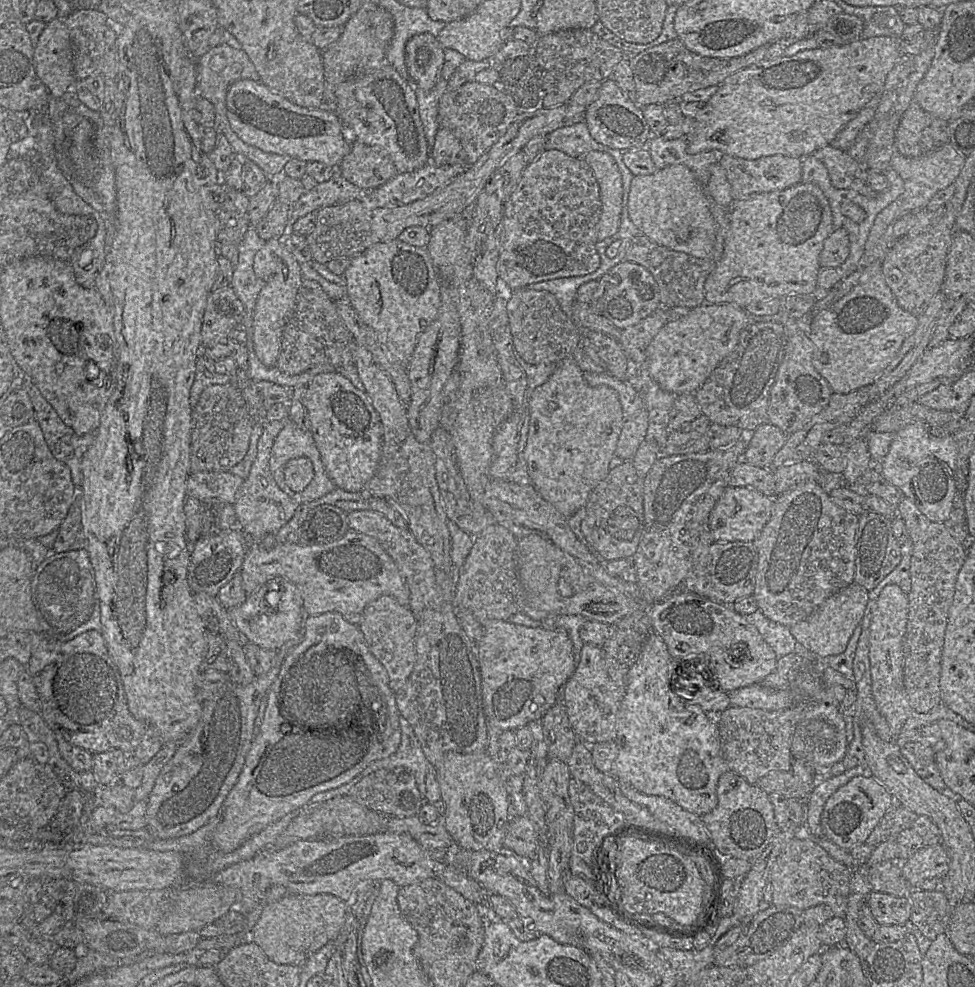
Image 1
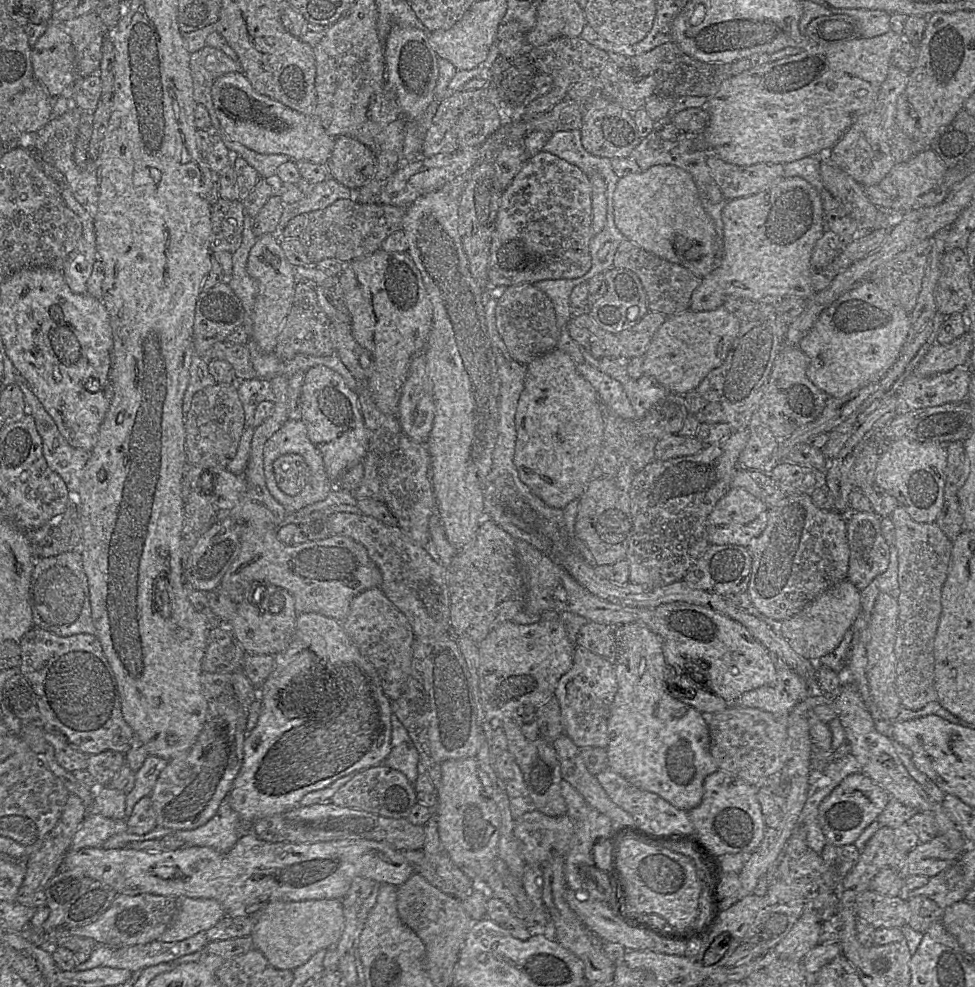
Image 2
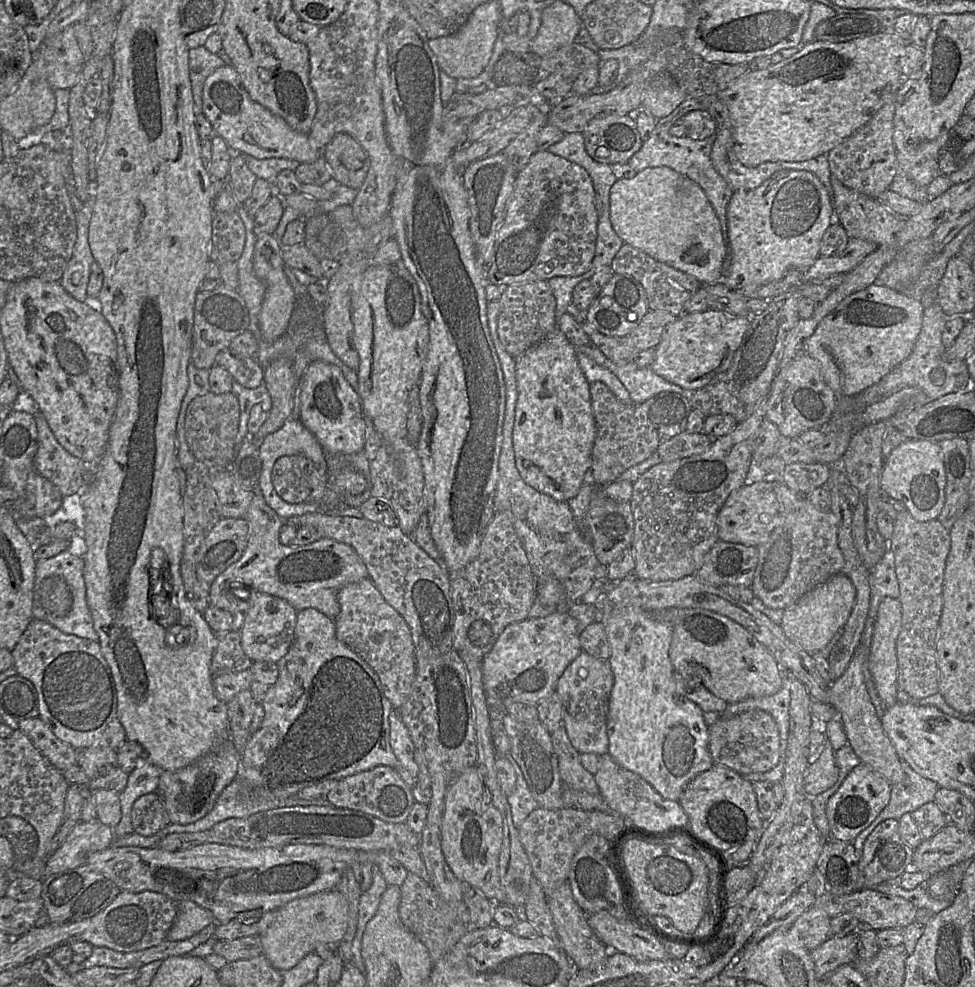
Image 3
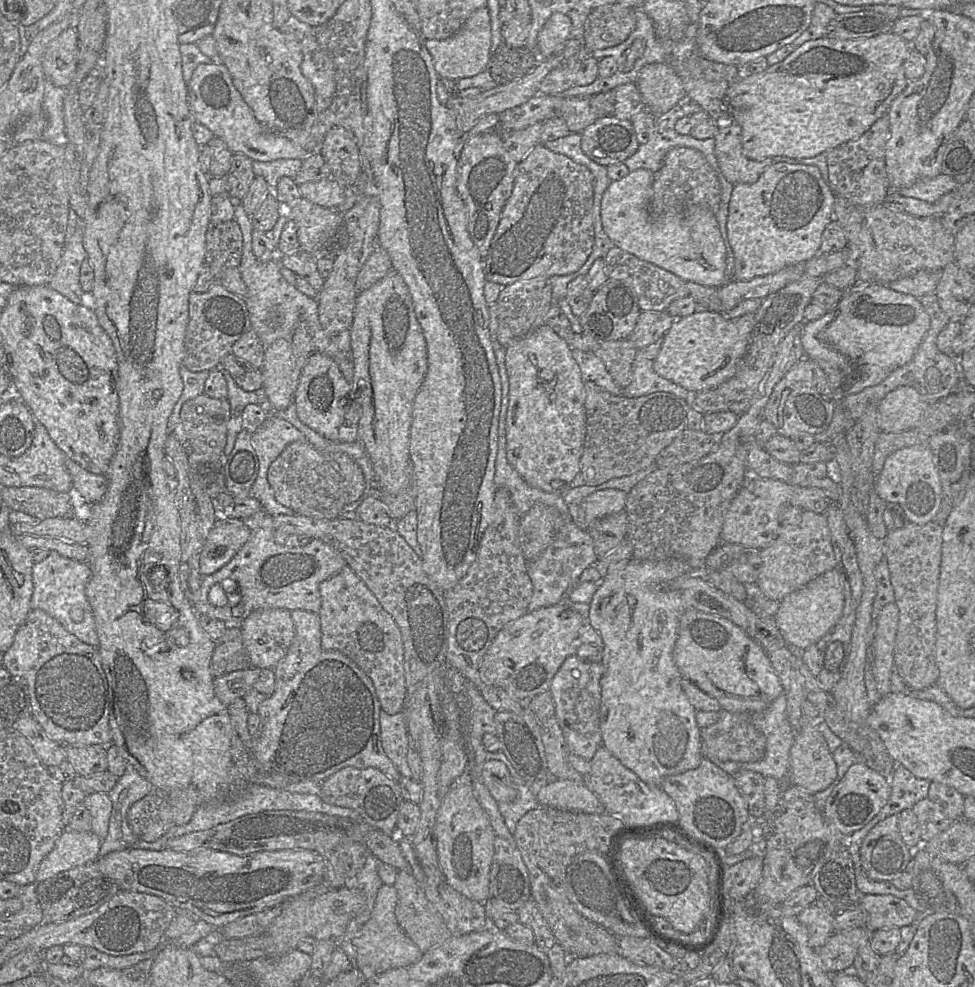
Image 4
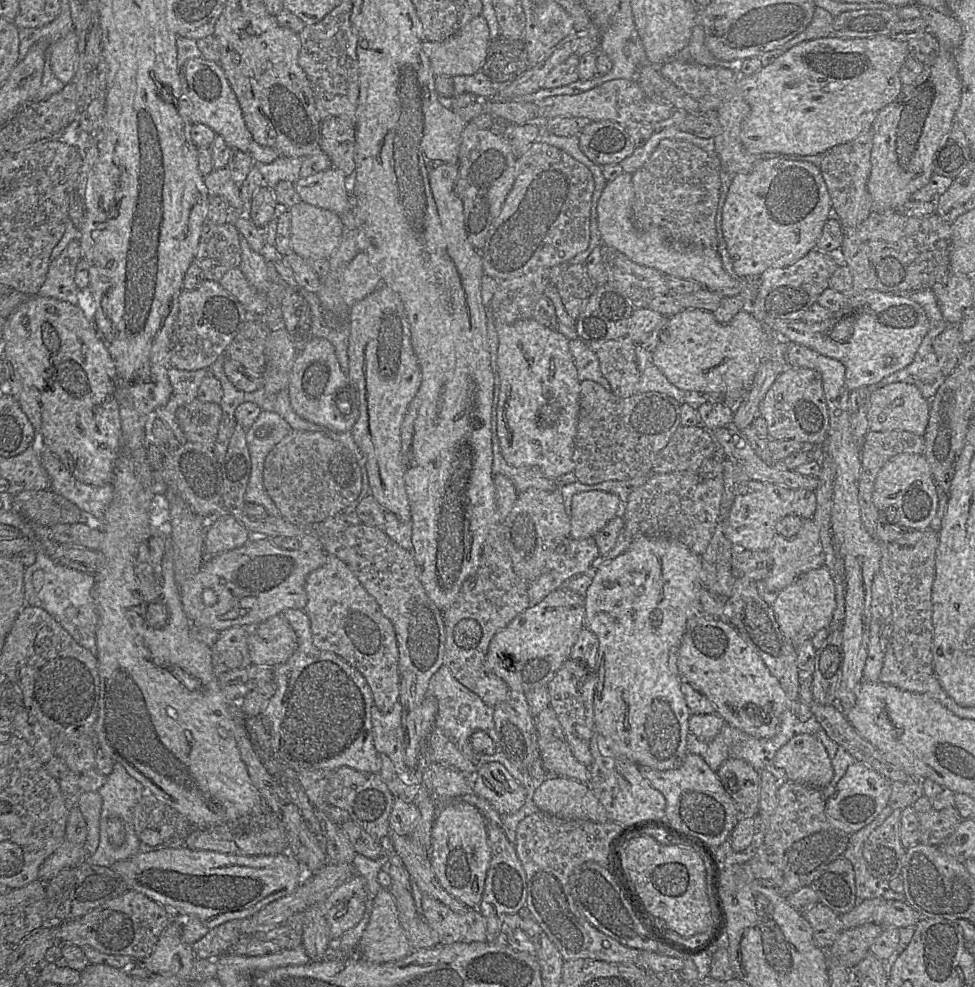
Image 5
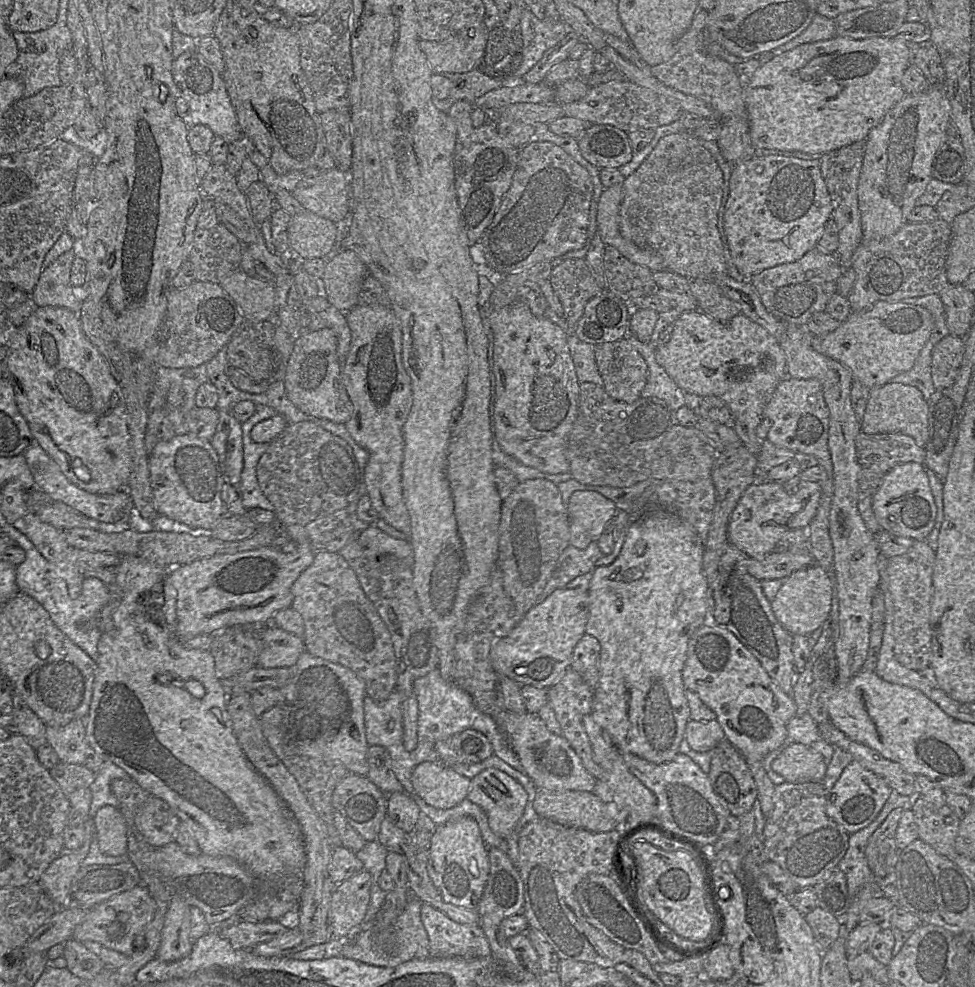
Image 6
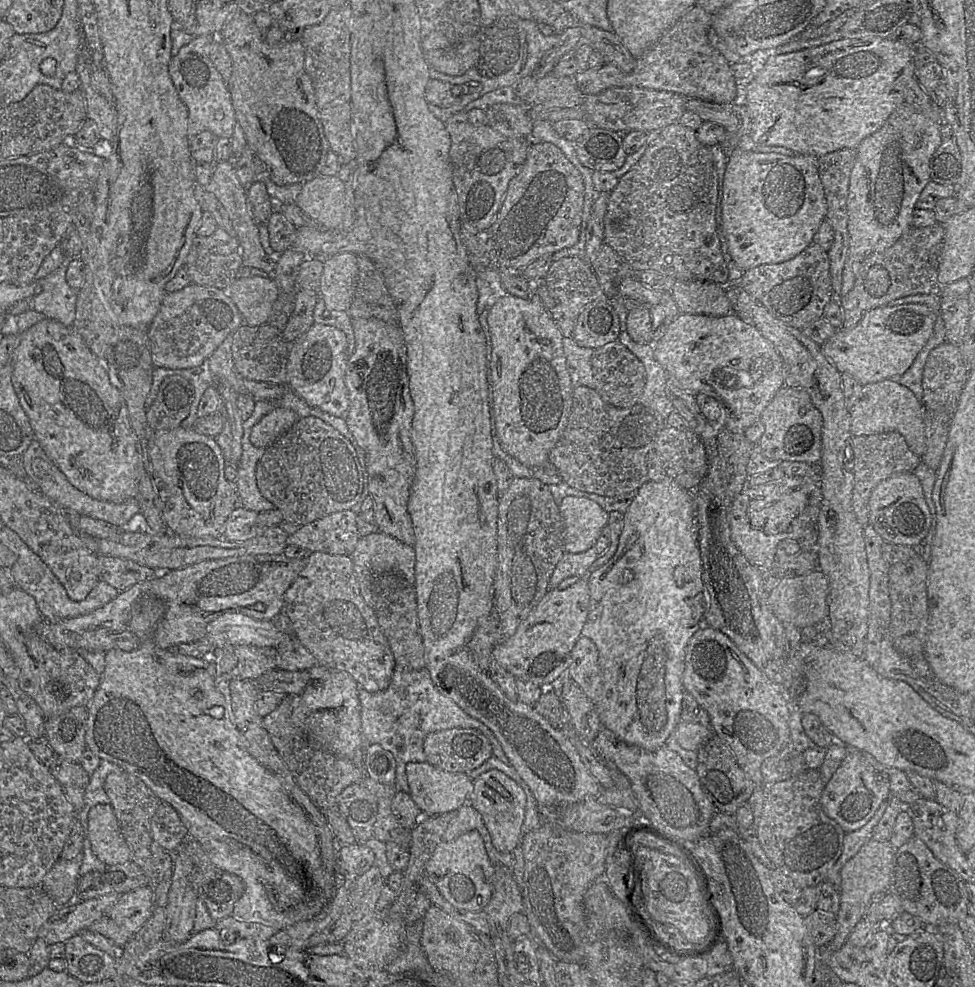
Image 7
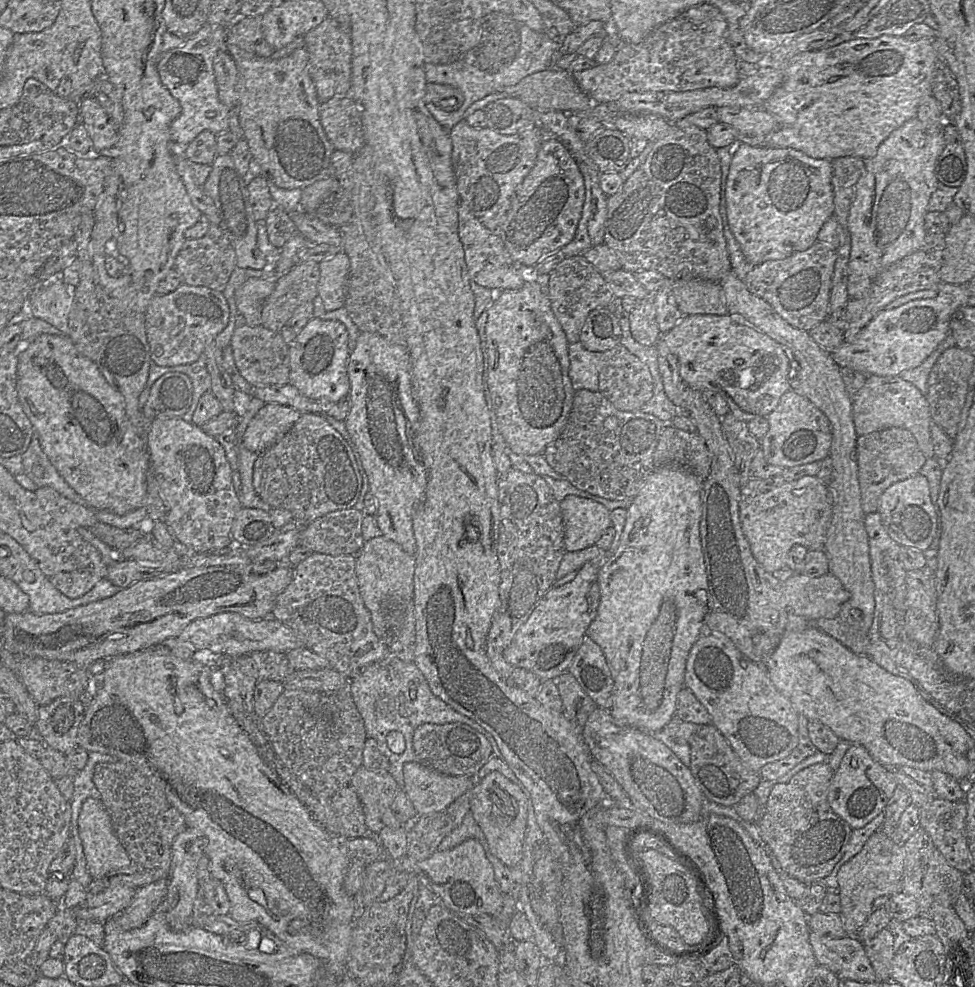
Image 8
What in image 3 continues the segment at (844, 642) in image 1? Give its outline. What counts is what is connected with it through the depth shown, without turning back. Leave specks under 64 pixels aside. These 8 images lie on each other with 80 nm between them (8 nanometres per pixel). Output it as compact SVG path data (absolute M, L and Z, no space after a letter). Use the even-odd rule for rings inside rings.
M843 573L835 574L783 610L781 628L791 642L812 656L824 649L845 626L855 600L856 589L852 581Z

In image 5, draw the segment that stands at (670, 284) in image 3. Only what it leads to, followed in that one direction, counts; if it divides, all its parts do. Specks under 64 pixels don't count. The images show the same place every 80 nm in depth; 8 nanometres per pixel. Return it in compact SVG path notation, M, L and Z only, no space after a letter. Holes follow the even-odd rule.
M601 246L606 282L629 298L634 308L648 308L652 299L668 295L666 275L639 265L613 247Z

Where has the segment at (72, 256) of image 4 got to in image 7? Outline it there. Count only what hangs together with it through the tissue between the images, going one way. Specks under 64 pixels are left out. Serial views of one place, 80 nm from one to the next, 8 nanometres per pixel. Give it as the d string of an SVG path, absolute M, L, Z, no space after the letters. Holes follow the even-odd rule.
M69 260L38 281L35 294L30 299L30 309L72 327L76 313L76 291L66 281Z

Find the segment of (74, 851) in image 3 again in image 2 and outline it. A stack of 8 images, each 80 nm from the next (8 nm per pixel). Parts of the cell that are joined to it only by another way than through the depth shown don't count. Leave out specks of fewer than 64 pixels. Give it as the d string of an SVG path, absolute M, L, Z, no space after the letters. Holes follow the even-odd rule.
M93 803L93 810L90 810L86 817L84 818L83 822L81 823L80 827L75 832L69 849L72 850L79 850L82 848L102 848L103 843L112 835L120 832L127 831L127 826L125 819L116 819L113 820L111 818L104 817L100 813L97 813L94 810L94 803Z

